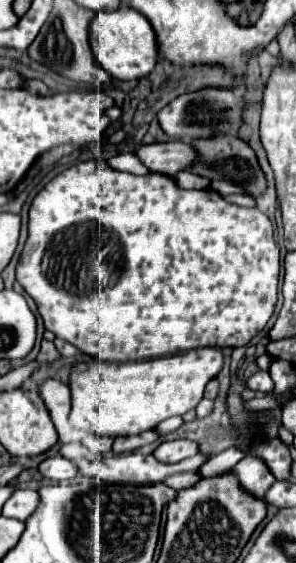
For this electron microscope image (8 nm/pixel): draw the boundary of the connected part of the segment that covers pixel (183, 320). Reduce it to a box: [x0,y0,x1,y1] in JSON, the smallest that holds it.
[17,160,280,362]

